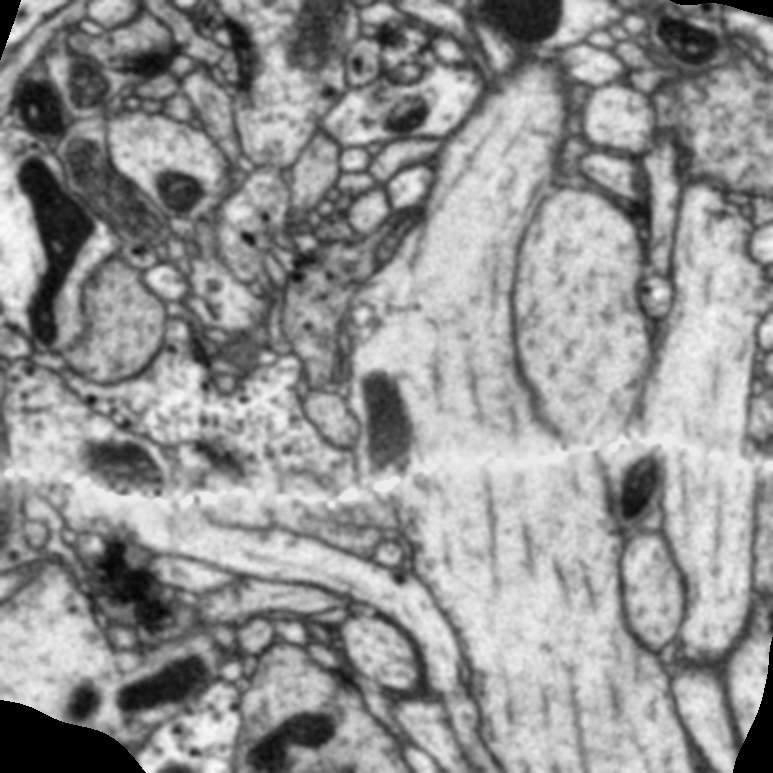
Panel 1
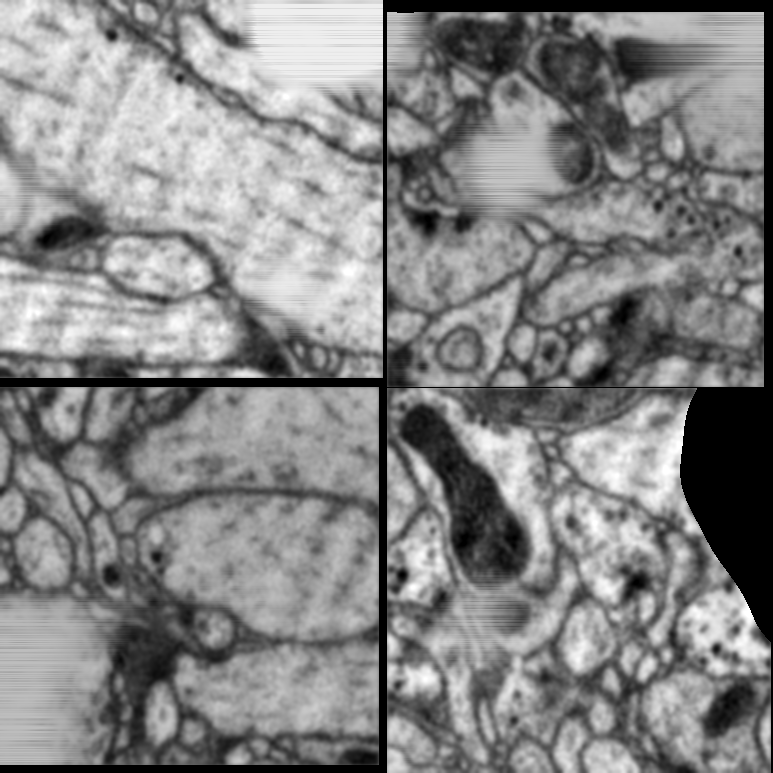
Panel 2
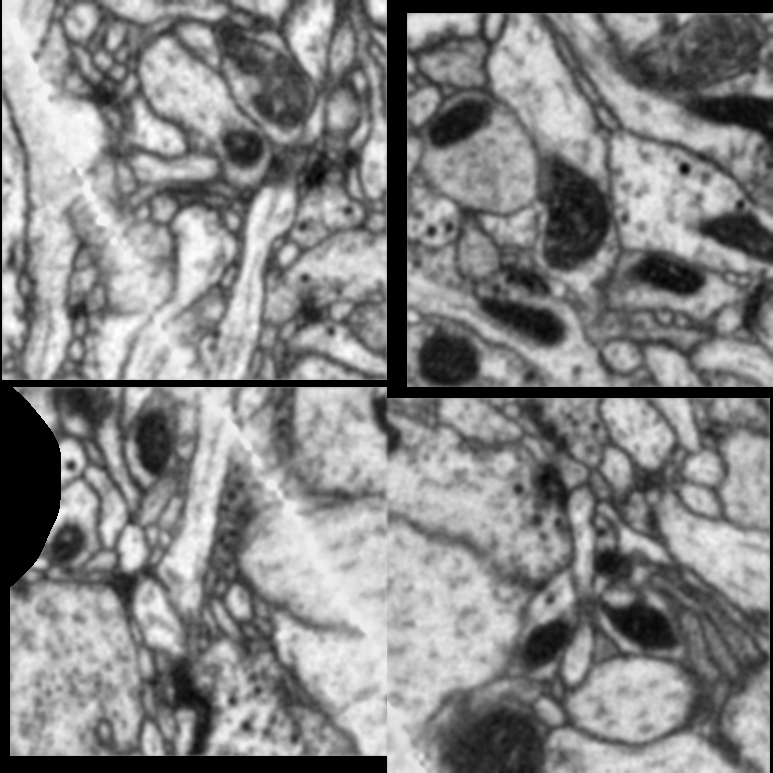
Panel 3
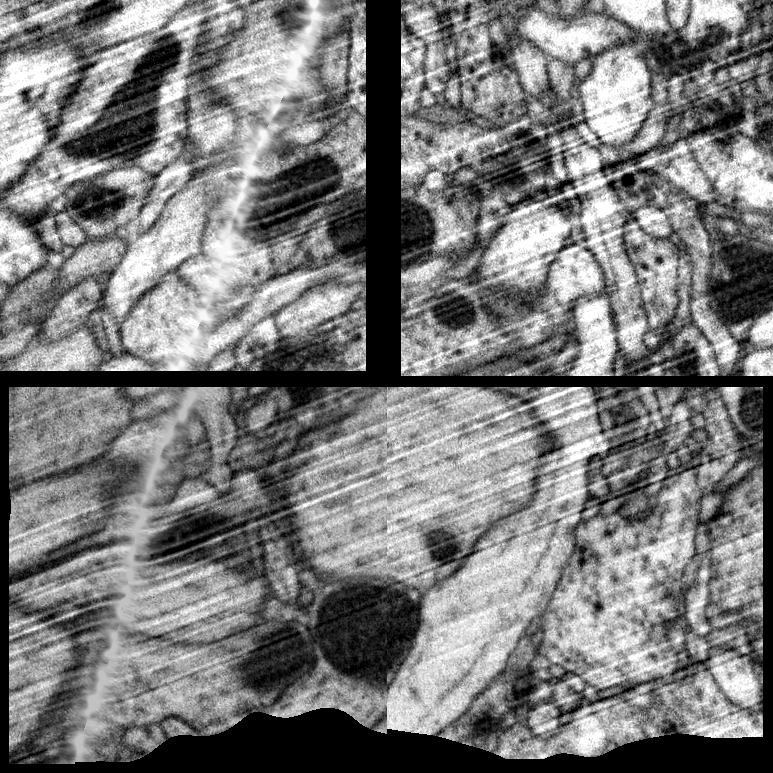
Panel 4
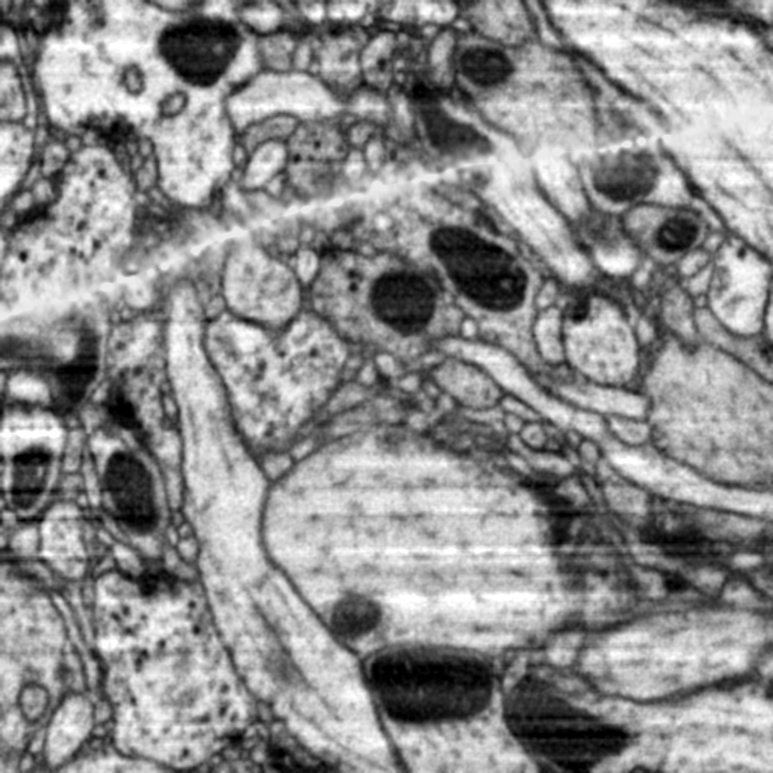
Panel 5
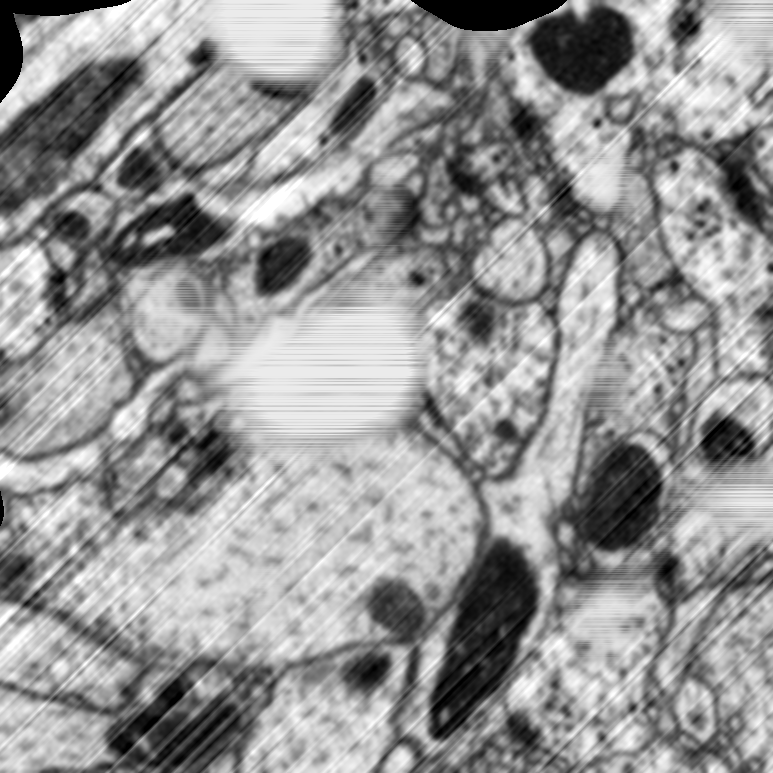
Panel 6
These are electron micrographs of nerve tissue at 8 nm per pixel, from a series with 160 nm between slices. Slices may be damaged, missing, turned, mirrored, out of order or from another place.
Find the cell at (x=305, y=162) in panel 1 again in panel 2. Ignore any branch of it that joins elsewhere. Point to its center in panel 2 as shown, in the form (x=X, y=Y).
(x=732, y=245)

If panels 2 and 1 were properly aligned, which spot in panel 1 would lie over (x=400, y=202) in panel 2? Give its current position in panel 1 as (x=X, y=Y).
(x=239, y=18)

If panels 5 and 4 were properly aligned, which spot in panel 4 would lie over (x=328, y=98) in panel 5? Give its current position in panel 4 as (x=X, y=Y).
(x=480, y=35)

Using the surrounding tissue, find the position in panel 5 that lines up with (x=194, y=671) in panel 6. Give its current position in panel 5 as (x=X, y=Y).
(x=569, y=673)

